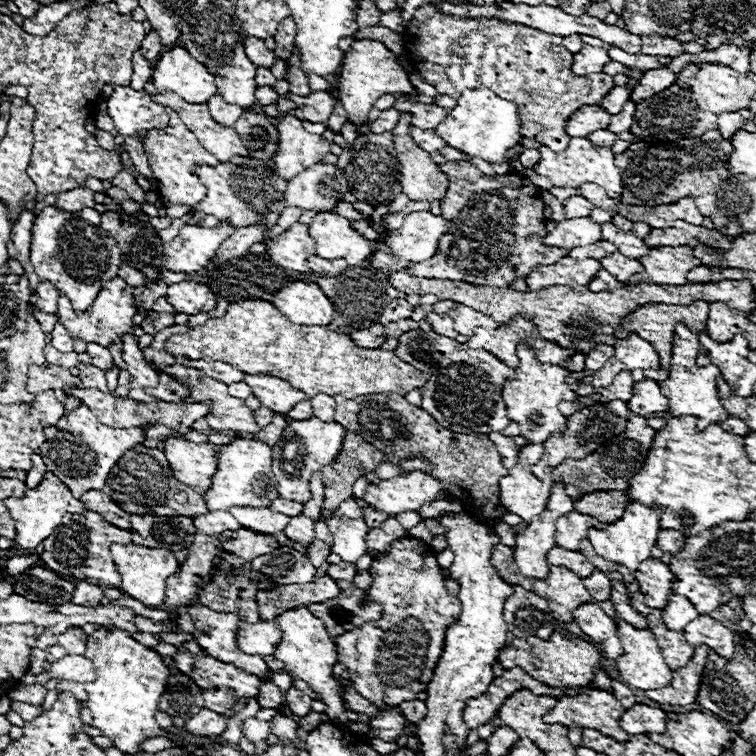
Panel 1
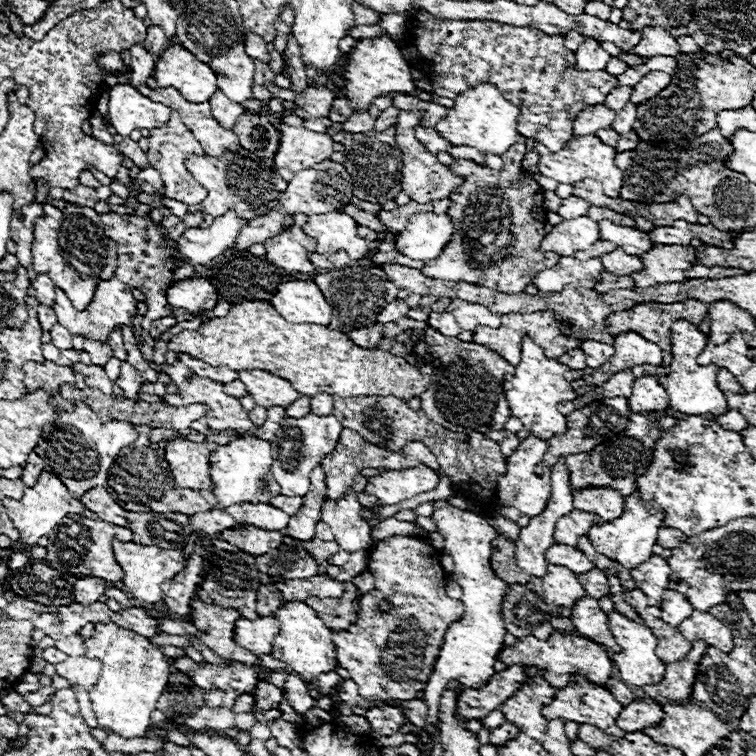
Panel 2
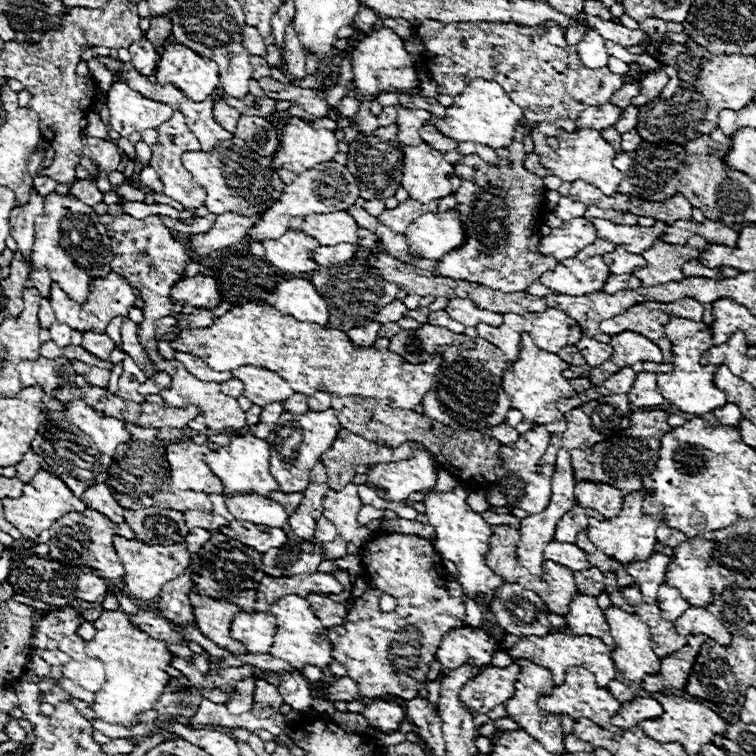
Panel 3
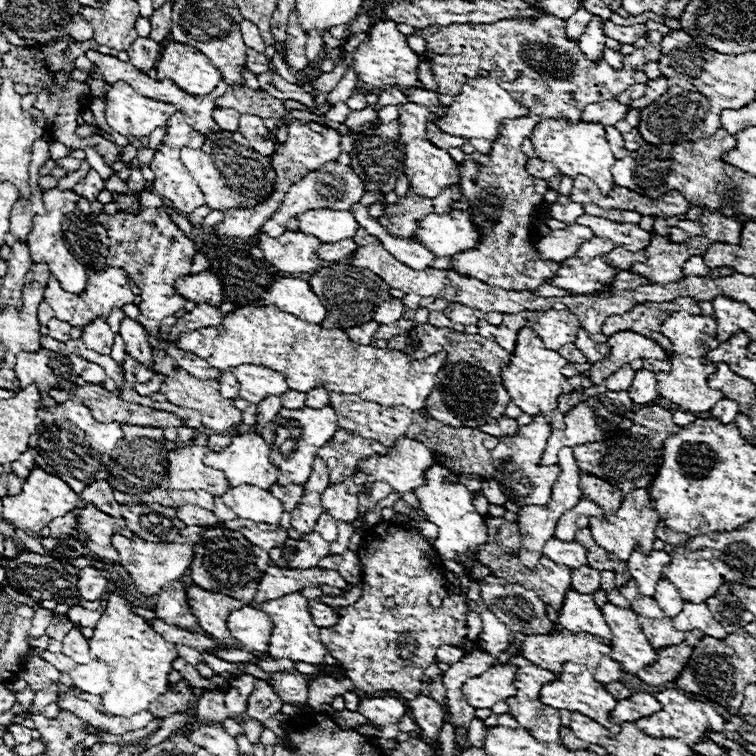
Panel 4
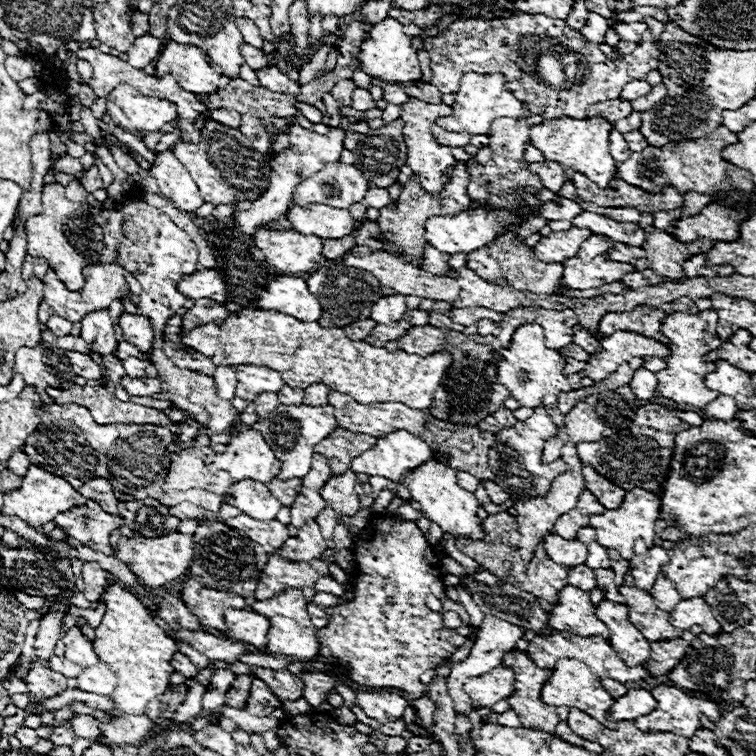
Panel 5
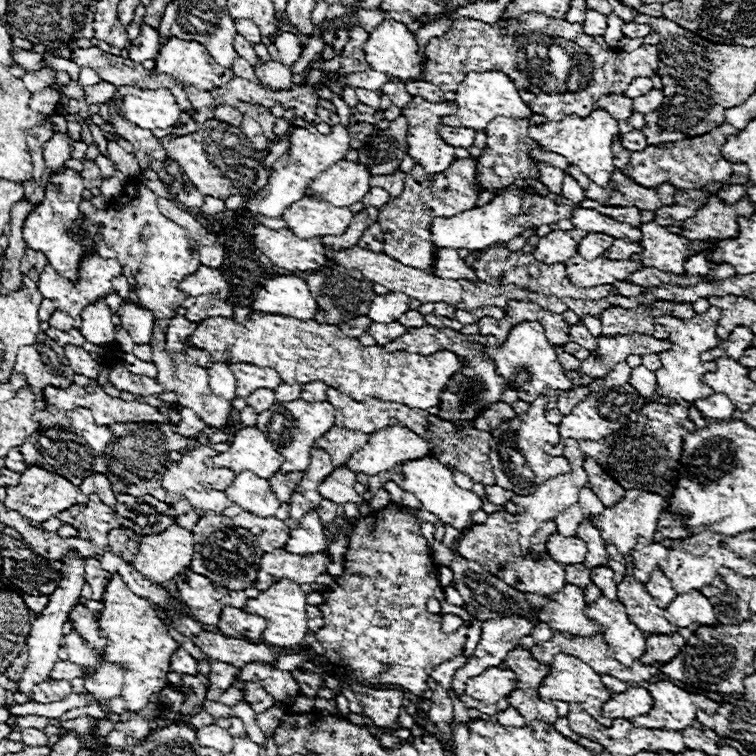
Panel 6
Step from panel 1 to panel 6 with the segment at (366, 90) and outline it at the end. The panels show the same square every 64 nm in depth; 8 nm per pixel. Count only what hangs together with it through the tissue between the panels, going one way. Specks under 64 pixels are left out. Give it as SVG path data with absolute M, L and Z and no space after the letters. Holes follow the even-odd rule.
M384 20L372 28L364 44L364 52L372 70L390 74L402 82L410 78L416 80L422 74L416 38L396 20Z

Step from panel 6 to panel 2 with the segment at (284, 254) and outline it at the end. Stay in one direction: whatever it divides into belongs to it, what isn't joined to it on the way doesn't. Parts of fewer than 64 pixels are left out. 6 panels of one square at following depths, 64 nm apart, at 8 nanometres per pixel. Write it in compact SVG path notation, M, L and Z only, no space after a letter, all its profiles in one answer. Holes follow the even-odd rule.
M292 226L276 238L264 242L268 260L288 272L312 272L312 262L308 254L316 252L316 240L304 234L302 226Z

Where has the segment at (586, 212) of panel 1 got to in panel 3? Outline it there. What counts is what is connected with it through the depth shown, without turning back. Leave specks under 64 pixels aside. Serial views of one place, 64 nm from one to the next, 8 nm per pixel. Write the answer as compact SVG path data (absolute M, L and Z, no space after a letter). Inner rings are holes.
M562 196L558 206L556 206L556 210L554 210L554 214L558 218L562 218L562 220L572 220L576 216L584 216L584 212L586 212L586 204L584 202L576 202L570 196Z

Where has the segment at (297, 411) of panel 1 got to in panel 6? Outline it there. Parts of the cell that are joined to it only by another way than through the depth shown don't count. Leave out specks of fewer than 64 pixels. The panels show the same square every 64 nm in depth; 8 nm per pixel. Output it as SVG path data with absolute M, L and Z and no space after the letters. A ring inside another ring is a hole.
M280 384L280 386L276 388L276 398L282 400L282 402L292 402L292 400L298 400L298 398L300 398L300 392L302 392L300 386Z

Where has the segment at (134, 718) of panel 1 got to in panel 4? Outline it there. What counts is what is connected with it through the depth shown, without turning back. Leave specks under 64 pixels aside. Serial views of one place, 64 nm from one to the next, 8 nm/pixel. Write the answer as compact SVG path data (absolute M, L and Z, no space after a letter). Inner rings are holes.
M112 592L108 596L108 608L100 616L94 636L88 640L90 654L104 660L110 668L112 688L102 694L102 708L108 716L130 718L142 710L148 710L150 702L168 690L168 674L172 670L172 660L178 656L176 646L166 642L160 634L152 632L150 624L136 616L128 602Z

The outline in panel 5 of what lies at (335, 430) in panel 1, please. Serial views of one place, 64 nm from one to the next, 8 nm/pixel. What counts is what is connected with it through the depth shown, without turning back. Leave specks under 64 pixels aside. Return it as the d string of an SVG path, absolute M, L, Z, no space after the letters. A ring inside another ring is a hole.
M282 406L276 408L276 412L272 412L272 416L268 416L266 420L258 420L254 426L254 430L258 430L268 444L272 444L272 452L274 456L282 462L282 470L280 470L280 480L290 480L290 478L304 478L310 470L312 464L312 454L314 454L314 446L318 442L322 442L324 438L328 438L336 428L336 418L334 418L334 408L328 406Z

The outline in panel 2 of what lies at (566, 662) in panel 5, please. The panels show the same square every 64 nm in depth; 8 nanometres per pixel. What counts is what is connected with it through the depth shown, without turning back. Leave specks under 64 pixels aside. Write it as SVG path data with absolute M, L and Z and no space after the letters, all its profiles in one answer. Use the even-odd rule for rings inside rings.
M578 674L578 676L574 676L574 680L576 680L576 684L568 684L566 688L556 690L554 702L542 708L544 718L548 718L548 720L560 718L564 722L570 720L570 722L576 722L576 724L592 724L592 726L604 730L606 734L612 734L612 736L618 736L618 738L626 736L626 732L616 726L616 716L620 714L622 704L606 688L584 680L584 676Z

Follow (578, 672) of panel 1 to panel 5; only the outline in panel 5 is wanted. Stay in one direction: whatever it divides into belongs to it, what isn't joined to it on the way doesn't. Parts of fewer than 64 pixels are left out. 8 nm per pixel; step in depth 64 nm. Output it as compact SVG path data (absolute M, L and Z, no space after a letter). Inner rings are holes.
M556 632L556 634L550 634L550 636L536 636L528 642L528 650L526 650L528 656L532 656L530 660L540 666L540 668L554 668L556 662L560 658L576 658L584 664L588 664L588 668L592 668L592 672L604 680L604 678L612 678L612 680L618 680L622 684L626 682L636 682L636 680L646 680L648 678L648 672L640 666L640 668L628 668L624 666L624 662L614 654L612 646L602 638L602 636L576 636L576 634L570 634L570 632Z

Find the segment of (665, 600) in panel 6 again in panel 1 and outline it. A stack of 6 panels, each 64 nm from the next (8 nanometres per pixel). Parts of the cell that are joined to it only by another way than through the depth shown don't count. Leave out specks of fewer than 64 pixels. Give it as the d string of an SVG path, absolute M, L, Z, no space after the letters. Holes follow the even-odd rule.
M670 594L670 600L668 600L668 608L664 608L662 612L662 618L666 622L666 626L670 630L676 630L676 632L682 632L684 626L688 622L692 622L694 618L698 618L698 610L692 606L692 602L684 596L676 596L676 594Z

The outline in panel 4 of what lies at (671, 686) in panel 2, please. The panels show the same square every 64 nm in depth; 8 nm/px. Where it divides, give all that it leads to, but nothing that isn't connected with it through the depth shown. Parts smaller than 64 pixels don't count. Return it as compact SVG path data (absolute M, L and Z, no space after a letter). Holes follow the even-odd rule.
M686 642L672 648L662 648L656 654L656 664L652 668L646 668L646 672L652 678L640 678L640 680L644 680L648 686L664 686L666 682L676 682L676 676L680 676L680 672L688 664L692 650L694 648L690 648Z

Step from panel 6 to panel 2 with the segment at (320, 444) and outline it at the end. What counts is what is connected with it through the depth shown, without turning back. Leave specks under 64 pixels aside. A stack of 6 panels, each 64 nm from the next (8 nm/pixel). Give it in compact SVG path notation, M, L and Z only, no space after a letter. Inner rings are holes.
M344 428L342 436L340 436L340 440L336 444L336 450L322 460L322 470L326 474L326 488L328 488L326 490L326 496L332 498L332 500L338 500L340 496L344 496L344 492L352 488L354 478L364 468L390 468L390 470L400 470L400 468L412 468L416 464L426 464L428 468L438 470L436 456L432 452L428 452L428 448L424 448L424 444L420 444L420 442L412 442L412 444L408 444L404 448L404 452L396 454L396 452L388 452L384 448L378 448L378 446L370 444L368 440L364 440L360 434Z

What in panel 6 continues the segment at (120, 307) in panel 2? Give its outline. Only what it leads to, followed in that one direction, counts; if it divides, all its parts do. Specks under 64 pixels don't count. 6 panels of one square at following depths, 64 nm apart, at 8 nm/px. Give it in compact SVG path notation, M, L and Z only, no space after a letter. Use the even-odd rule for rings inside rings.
M88 256L80 262L80 282L78 284L72 284L70 280L58 276L50 264L46 266L46 270L40 274L40 292L44 298L52 300L56 310L62 310L62 312L68 312L72 318L80 316L82 310L88 306L88 304L94 304L96 300L100 298L106 298L110 292L114 292L114 286L112 286L112 278L118 278L122 274L122 266L116 262L116 260L106 260L106 258L100 258L100 256Z

